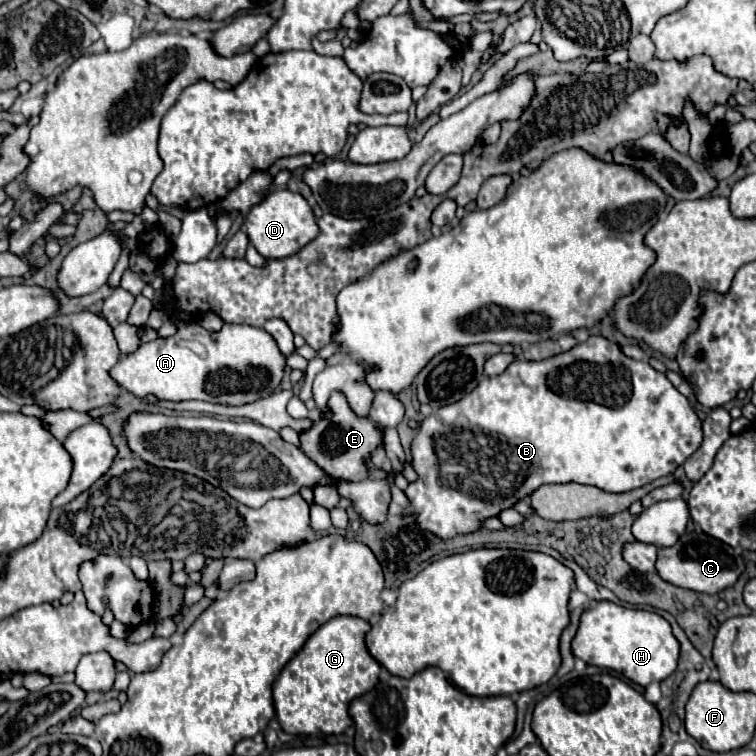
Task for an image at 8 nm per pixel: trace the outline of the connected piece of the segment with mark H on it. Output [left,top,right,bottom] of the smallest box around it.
[571,601,679,687]

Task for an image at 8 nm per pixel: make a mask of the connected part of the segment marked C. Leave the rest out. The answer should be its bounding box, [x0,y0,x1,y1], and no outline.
[657,529,745,593]

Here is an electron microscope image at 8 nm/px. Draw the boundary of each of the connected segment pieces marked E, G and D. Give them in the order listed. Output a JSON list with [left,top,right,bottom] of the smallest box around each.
[[299,391,385,483],[273,617,381,735],[245,189,319,259]]

